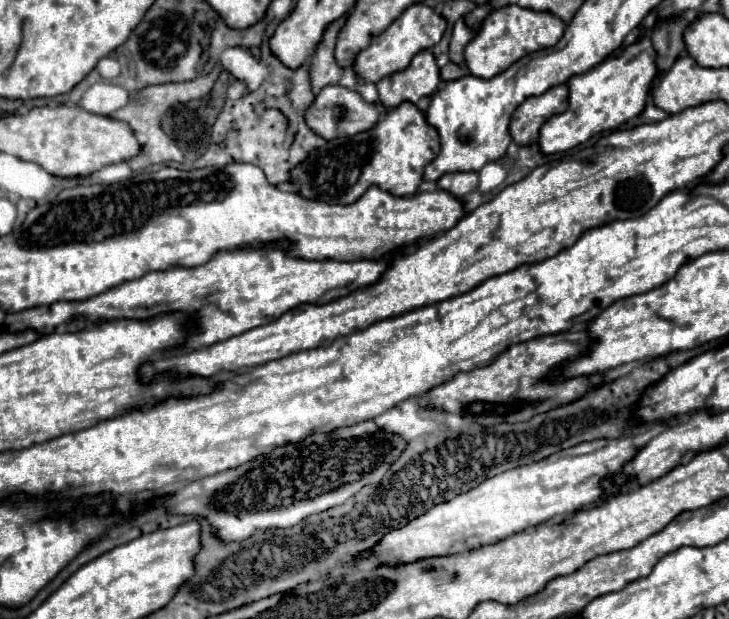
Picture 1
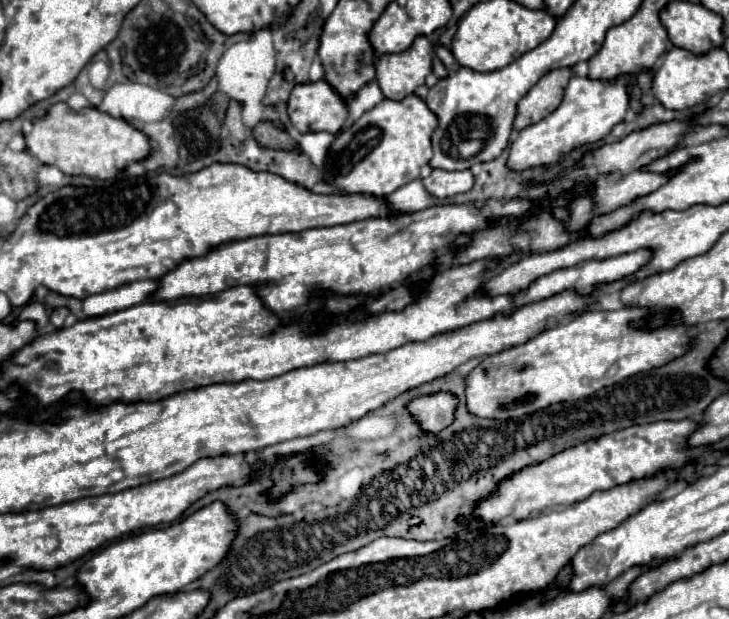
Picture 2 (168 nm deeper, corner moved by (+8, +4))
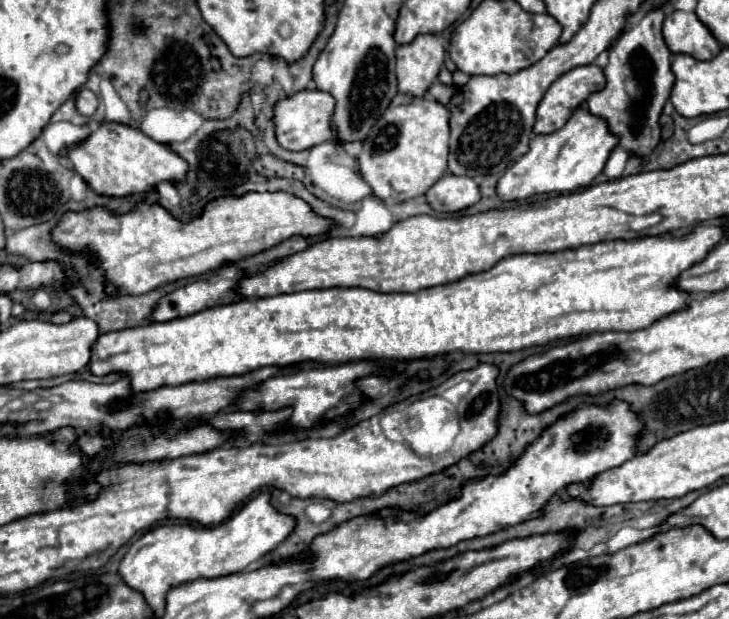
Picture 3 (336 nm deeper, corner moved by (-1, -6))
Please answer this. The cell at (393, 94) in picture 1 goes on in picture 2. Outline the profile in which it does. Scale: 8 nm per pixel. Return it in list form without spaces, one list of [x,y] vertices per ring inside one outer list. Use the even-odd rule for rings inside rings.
[[[418,36],[414,44],[400,54],[384,54],[376,64],[376,82],[390,100],[402,100],[424,84],[432,72],[432,44]]]

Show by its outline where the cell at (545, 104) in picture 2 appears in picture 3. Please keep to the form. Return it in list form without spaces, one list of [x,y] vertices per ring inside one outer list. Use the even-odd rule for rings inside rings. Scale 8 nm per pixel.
[[[587,64],[587,66],[577,66],[569,72],[565,72],[563,76],[559,76],[547,90],[547,94],[543,96],[539,108],[537,108],[537,122],[533,126],[533,132],[535,134],[549,134],[549,132],[555,132],[559,130],[569,118],[571,114],[593,94],[593,92],[599,92],[603,90],[605,86],[605,74],[599,66],[595,64]]]

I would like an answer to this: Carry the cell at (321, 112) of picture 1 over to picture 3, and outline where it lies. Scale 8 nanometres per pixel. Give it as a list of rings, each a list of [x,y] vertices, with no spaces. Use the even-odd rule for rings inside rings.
[[[301,90],[293,96],[279,100],[273,108],[273,124],[275,124],[275,138],[287,150],[307,150],[321,142],[327,142],[335,136],[333,128],[329,126],[331,114],[335,108],[335,100],[331,94],[321,90]]]

